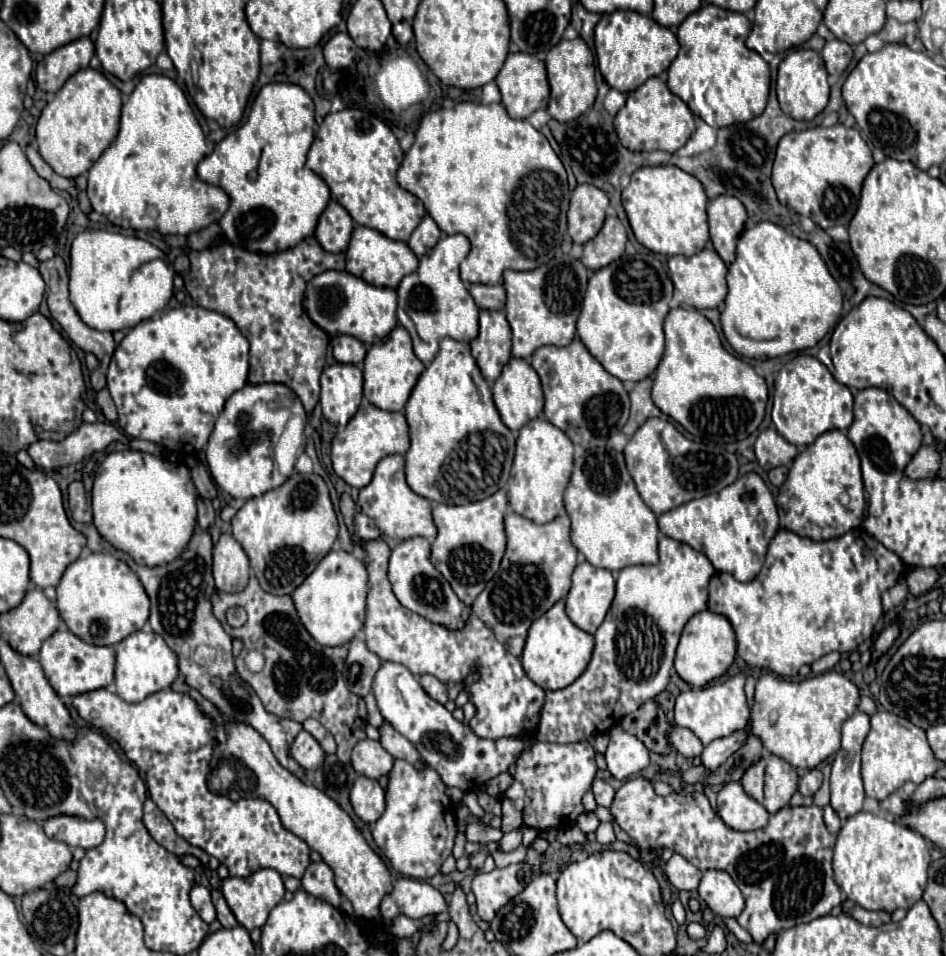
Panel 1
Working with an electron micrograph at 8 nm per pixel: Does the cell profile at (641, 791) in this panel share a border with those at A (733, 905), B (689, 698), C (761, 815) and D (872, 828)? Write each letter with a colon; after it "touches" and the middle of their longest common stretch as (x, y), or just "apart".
A: touches (733, 882)
B: apart
C: touches (740, 830)
D: touches (833, 874)

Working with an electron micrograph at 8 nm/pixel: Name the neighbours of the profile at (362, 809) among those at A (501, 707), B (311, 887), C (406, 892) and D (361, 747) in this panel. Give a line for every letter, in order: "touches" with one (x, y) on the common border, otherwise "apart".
A: apart
B: apart
C: apart
D: touches (366, 776)

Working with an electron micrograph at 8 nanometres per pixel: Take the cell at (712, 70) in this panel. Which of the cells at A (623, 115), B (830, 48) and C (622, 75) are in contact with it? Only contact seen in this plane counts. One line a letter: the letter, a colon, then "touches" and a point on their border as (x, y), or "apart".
A: touches (679, 98)
B: apart
C: touches (678, 50)

